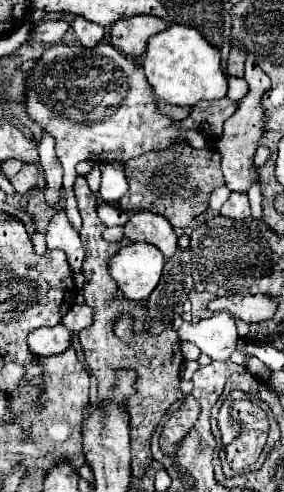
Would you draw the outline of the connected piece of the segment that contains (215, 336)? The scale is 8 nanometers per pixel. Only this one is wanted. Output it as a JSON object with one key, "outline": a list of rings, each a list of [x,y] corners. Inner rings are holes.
{"outline":[[[217,312],[211,318],[197,323],[184,321],[177,333],[181,341],[193,342],[213,360],[229,360],[239,338],[235,322],[227,312]]]}

